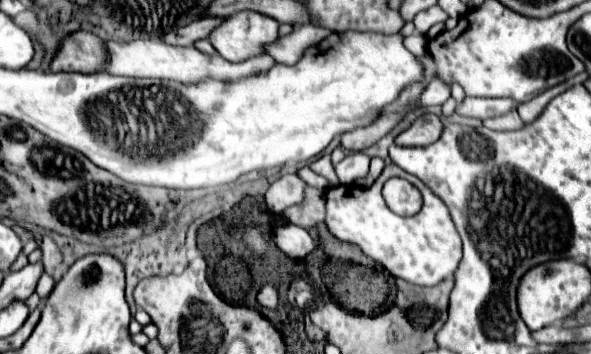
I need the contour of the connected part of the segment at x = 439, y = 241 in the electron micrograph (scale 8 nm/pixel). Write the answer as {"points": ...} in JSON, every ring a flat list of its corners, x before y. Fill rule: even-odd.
{"points":[[396,164,386,166,370,188,342,186,342,184,328,188,326,200,328,200,328,208,326,208,328,230,338,240,360,246,366,256,380,262,396,278,402,278,416,286,436,286,442,280,454,276,462,260,462,240,454,228,446,204,424,182,404,172],[392,176,406,178,422,192,424,204,416,216,408,216,408,218,398,216,386,206,380,194,380,186,384,186,384,182]]}

